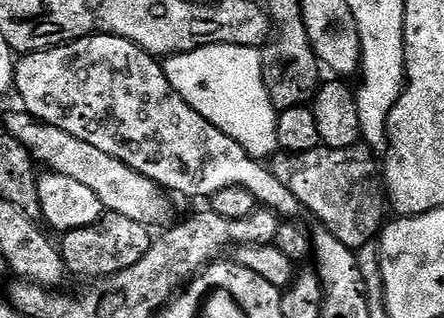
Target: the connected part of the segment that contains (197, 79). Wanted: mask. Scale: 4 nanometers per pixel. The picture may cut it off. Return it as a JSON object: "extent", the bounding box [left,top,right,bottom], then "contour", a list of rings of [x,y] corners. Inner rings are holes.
{"extent":[165,45,279,159],"contour":[[[210,45],[192,53],[182,53],[176,57],[166,58],[165,68],[169,83],[179,92],[181,99],[193,107],[213,127],[225,131],[229,139],[241,143],[251,157],[270,159],[279,149],[277,143],[277,110],[269,99],[265,79],[263,78],[263,54],[259,49],[237,47],[236,45]]]}

